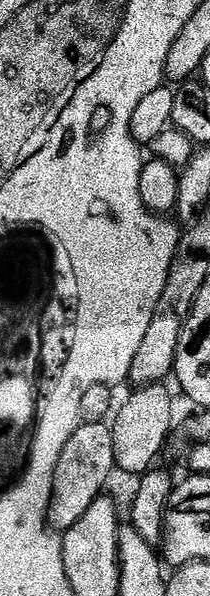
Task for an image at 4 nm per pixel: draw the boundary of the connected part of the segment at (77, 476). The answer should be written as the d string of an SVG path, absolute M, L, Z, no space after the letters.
M109 422L79 423L68 445L64 445L64 453L60 453L60 461L56 465L48 516L51 528L65 533L69 527L76 525L76 521L88 513L88 505L92 505L92 501L107 490L106 482L115 471L113 426Z

